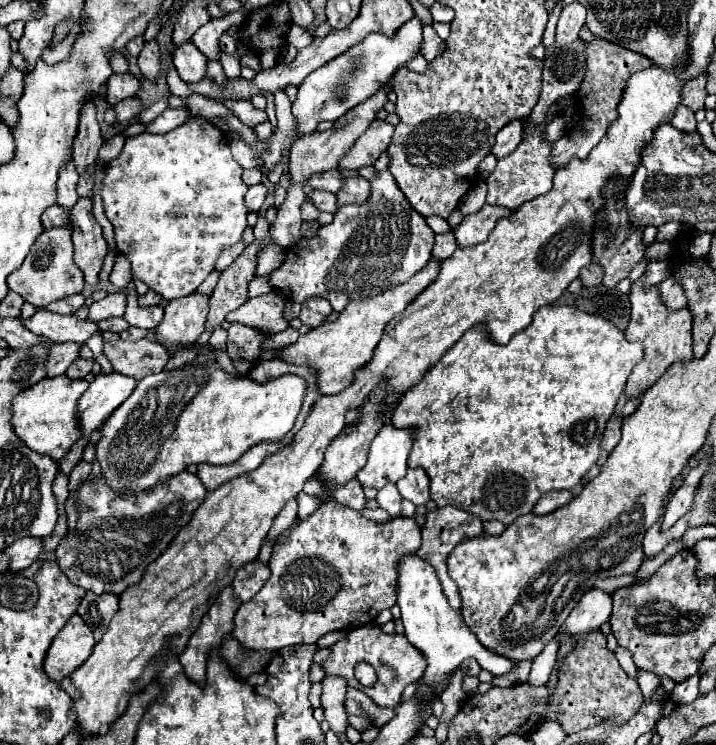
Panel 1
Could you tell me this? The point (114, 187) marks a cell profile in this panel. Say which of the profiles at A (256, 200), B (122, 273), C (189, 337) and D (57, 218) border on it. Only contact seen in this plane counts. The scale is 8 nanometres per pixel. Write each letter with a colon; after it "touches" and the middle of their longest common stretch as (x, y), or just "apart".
A: touches (244, 200)
B: touches (129, 263)
C: touches (183, 296)
D: apart

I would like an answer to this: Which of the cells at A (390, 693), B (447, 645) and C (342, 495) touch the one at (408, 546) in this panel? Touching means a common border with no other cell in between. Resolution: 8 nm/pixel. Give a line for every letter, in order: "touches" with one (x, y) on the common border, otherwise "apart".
A: touches (357, 627)
B: touches (398, 575)
C: touches (346, 505)

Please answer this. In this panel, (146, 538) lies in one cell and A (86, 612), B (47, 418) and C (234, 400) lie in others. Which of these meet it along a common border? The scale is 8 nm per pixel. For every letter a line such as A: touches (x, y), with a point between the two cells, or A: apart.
A: touches (103, 593)
B: apart
C: touches (137, 491)

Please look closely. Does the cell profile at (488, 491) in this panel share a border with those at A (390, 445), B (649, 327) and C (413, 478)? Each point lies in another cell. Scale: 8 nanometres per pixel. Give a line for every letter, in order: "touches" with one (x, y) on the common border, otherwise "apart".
A: touches (411, 435)
B: touches (641, 358)
C: touches (427, 477)

